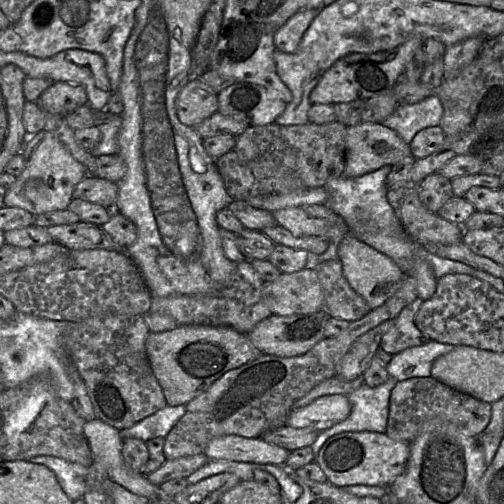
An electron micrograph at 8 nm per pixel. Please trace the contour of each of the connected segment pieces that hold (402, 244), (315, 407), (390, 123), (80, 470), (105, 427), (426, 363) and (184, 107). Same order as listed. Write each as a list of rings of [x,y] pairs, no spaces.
[[[384,166],[365,175],[349,178],[341,176],[330,180],[325,189],[329,193],[327,205],[340,215],[351,232],[363,243],[389,257],[402,271],[404,276],[415,278],[417,263],[425,259],[431,265],[437,278],[447,274],[471,275],[477,270],[462,262],[427,254],[411,237],[405,236],[397,213],[389,204],[387,177],[392,166]]]
[[[331,394],[317,398],[311,404],[291,410],[286,425],[293,428],[313,428],[326,430],[345,420],[351,412],[348,396]]]
[[[432,95],[415,104],[398,105],[396,110],[380,124],[394,130],[410,145],[419,131],[439,126],[442,116],[442,104],[438,96]]]
[[[48,455],[32,457],[28,461],[51,469],[55,473],[63,491],[73,501],[83,498],[85,493],[89,491],[90,469],[88,467]]]
[[[96,418],[85,423],[84,434],[94,460],[103,465],[109,479],[149,500],[160,497],[159,486],[151,484],[145,475],[132,471],[124,463],[121,454],[124,440],[120,436],[120,430]]]
[[[428,341],[421,346],[407,348],[392,356],[386,365],[389,377],[404,381],[416,377],[429,377],[433,363],[451,352],[455,345]]]
[[[191,77],[176,99],[180,122],[193,128],[217,112],[218,107],[217,94],[200,78]]]

